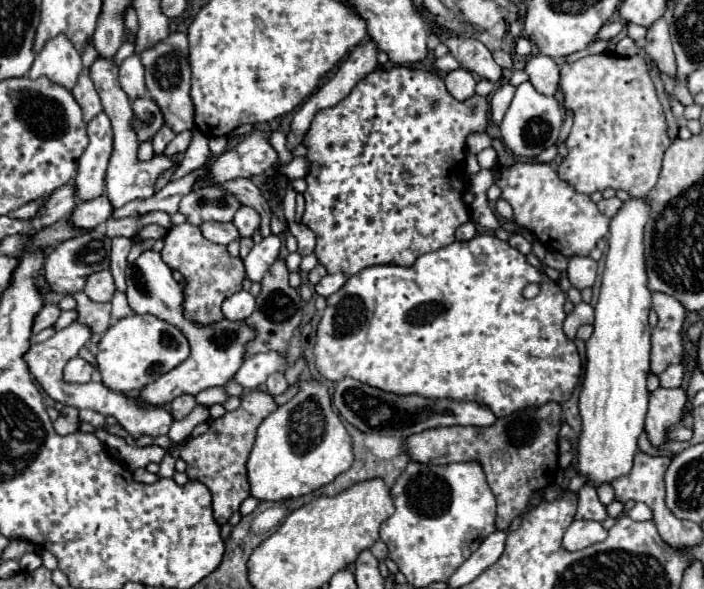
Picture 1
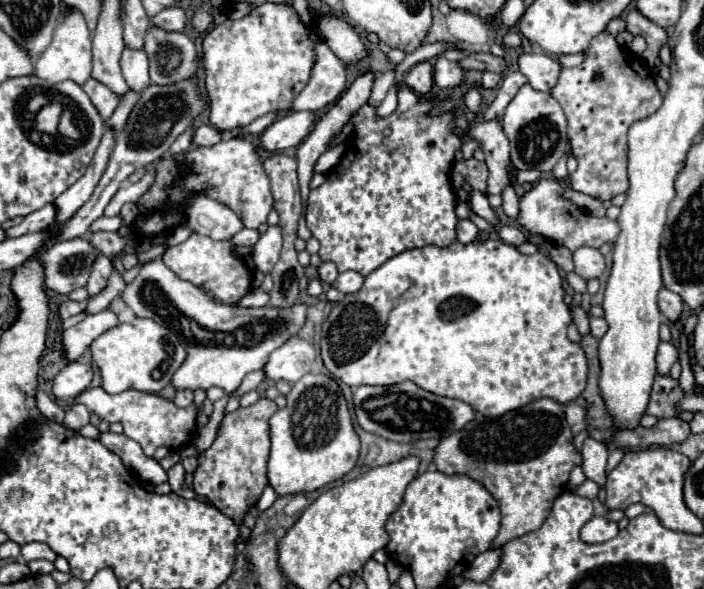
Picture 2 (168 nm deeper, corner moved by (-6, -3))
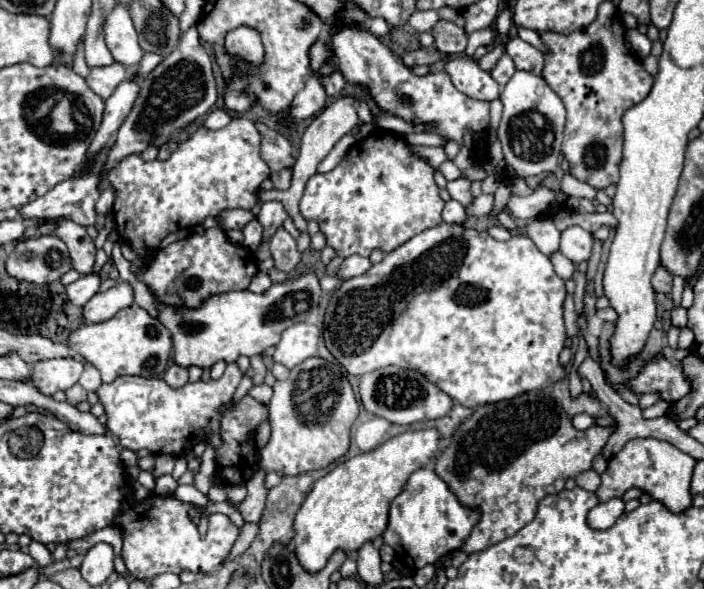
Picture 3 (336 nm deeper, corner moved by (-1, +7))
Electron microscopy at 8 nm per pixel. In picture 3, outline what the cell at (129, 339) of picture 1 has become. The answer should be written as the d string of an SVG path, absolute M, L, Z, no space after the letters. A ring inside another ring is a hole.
M136 304L120 310L106 322L80 326L70 334L70 344L84 360L100 370L102 382L114 382L118 376L162 376L170 364L172 352L172 338L166 326L150 316L144 308L136 308Z

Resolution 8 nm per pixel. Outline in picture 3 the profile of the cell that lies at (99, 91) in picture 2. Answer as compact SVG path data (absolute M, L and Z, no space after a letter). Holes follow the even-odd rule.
M114 62L112 66L92 68L88 78L86 78L86 82L100 98L108 100L112 96L112 92L116 90L116 86L120 82L124 82L124 78L128 78L128 68L124 68L122 64Z

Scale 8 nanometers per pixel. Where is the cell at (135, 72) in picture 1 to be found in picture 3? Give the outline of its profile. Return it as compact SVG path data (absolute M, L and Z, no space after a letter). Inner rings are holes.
M118 4L106 18L104 24L106 46L112 52L114 60L126 68L138 66L144 52L138 44L138 34L132 26L132 18L126 4Z

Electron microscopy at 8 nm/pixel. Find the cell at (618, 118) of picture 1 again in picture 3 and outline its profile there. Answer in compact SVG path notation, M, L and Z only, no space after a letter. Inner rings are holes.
M602 2L592 24L568 36L556 32L540 34L550 54L546 54L544 80L560 96L568 112L562 154L570 162L570 174L602 190L618 182L622 158L622 114L642 102L652 90L652 76L624 44L624 26L612 2Z

